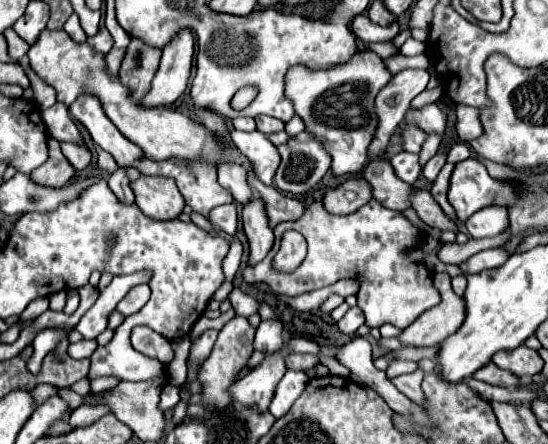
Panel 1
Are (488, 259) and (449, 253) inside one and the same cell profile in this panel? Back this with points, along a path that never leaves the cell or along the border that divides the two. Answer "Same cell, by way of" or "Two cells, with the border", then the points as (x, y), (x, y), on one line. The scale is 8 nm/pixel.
Two cells, with the border (459, 266), (466, 260), (470, 259), (473, 255), (476, 255), (481, 251), (487, 249), (500, 248)

